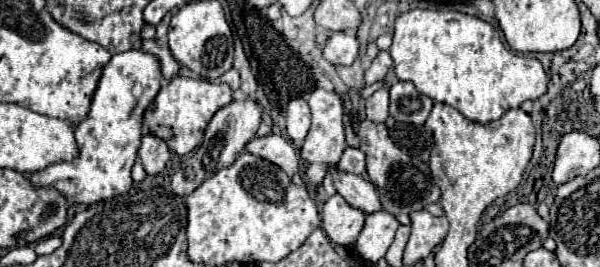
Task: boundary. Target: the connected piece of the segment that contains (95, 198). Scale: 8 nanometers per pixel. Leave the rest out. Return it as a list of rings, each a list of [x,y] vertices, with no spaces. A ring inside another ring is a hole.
[[[126,51],[114,55],[102,69],[88,115],[80,123],[74,123],[74,137],[80,149],[78,157],[68,163],[52,163],[38,173],[26,175],[28,183],[32,187],[56,189],[68,201],[84,207],[128,193],[132,187],[130,169],[138,159],[142,143],[142,113],[160,89],[160,75],[160,63],[150,53]]]

